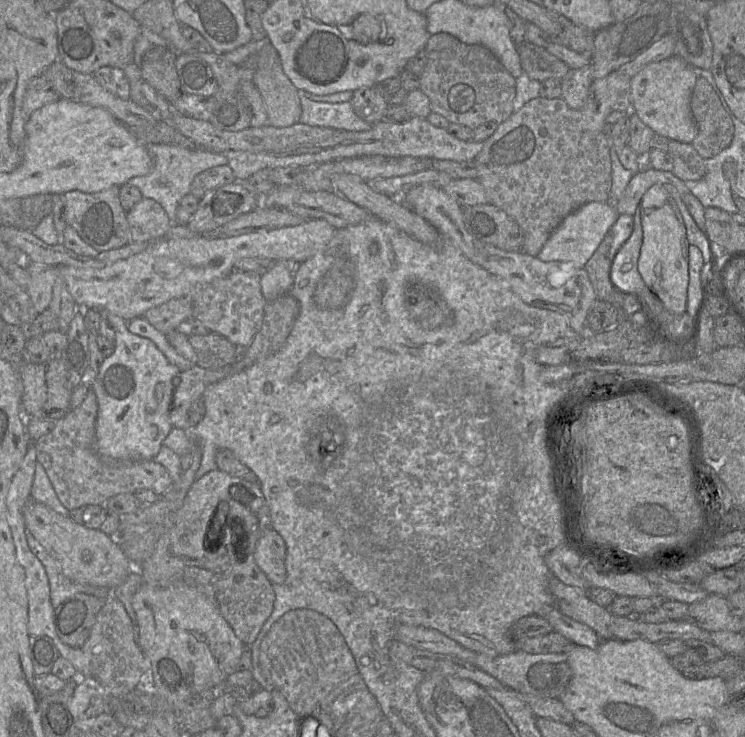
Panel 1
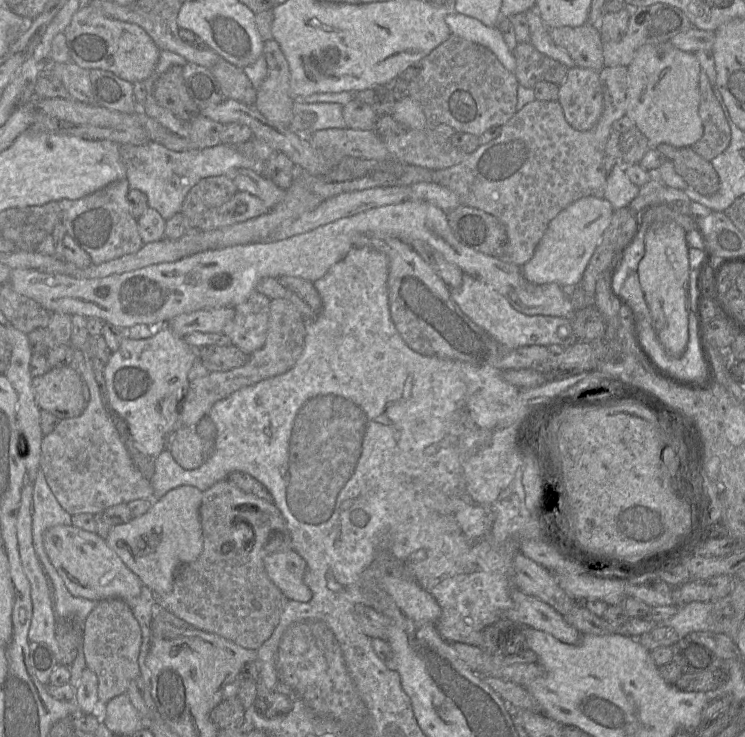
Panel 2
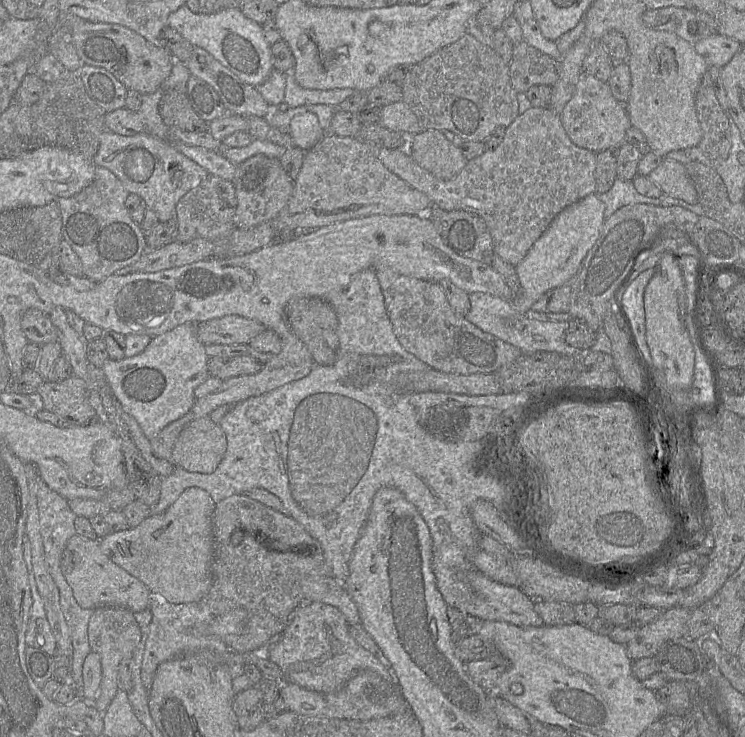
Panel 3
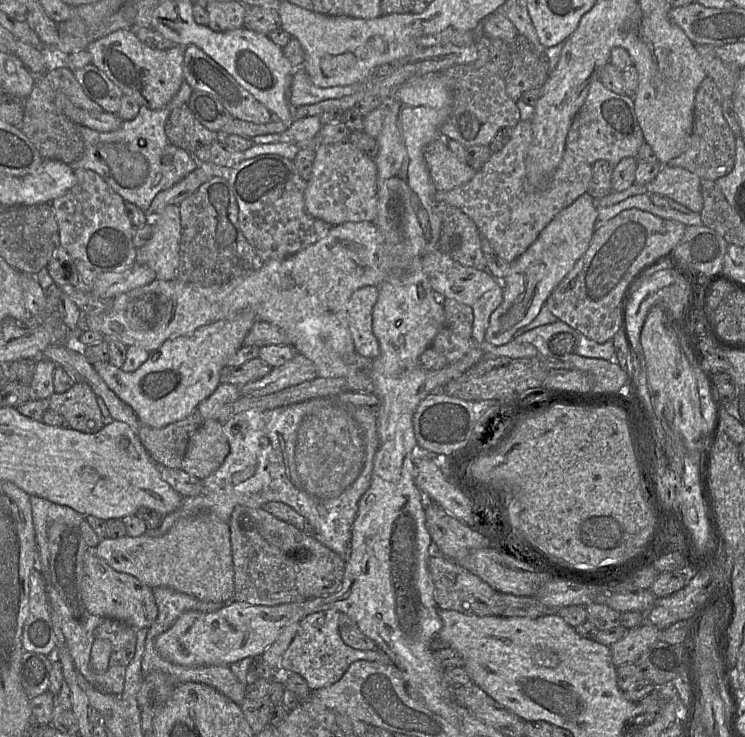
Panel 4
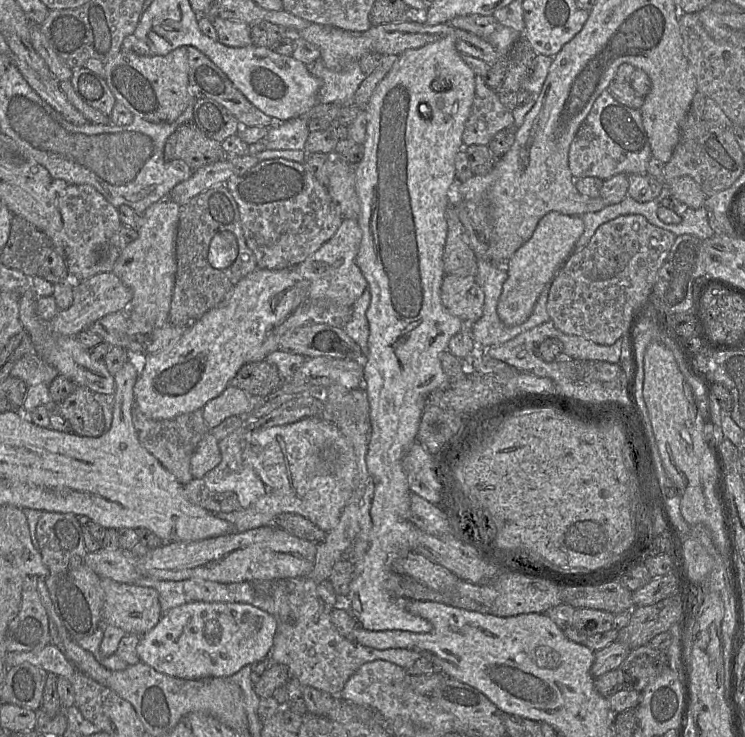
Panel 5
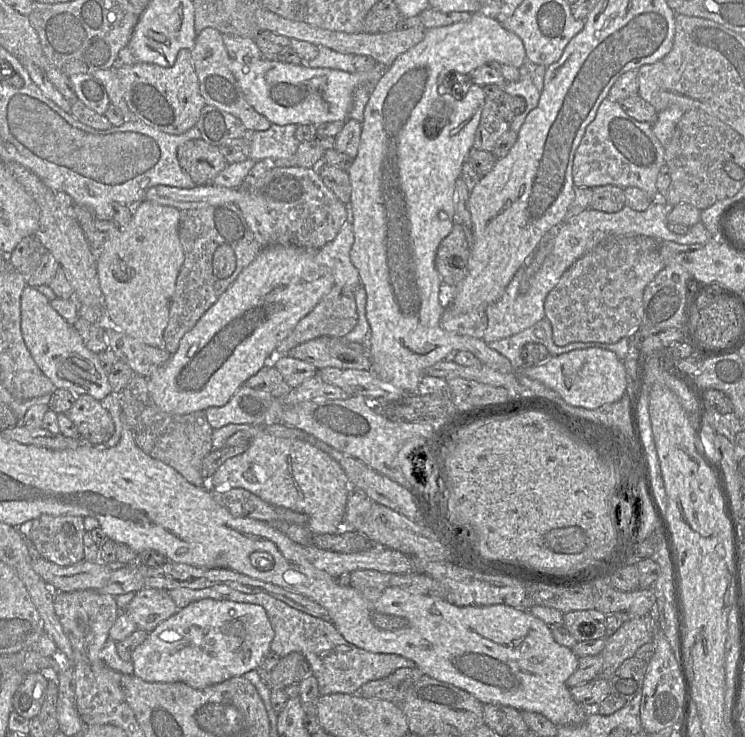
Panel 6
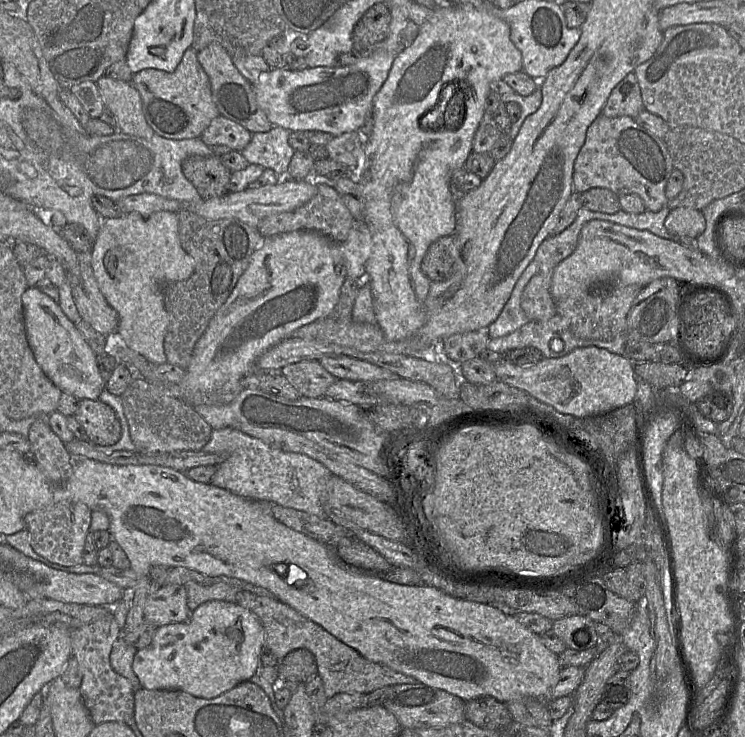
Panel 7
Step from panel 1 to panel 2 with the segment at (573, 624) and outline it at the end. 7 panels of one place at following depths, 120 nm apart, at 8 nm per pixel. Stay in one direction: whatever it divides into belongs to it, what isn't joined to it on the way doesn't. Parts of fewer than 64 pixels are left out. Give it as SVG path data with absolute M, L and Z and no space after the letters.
M516 587L510 591L512 607L504 614L504 619L511 620L518 627L532 627L549 633L563 643L577 645L581 633L569 625L564 617L547 603L524 594Z

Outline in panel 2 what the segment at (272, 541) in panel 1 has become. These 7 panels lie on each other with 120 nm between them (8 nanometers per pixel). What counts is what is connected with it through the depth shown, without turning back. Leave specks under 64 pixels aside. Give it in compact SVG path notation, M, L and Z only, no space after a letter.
M296 551L272 553L264 559L264 566L269 578L289 600L311 600L312 592L304 582L307 564Z

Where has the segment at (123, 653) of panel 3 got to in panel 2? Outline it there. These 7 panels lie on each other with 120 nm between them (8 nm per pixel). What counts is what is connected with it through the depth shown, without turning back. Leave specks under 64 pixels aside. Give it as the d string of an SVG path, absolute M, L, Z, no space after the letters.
M120 598L99 601L84 624L83 653L86 667L98 678L99 707L126 693L131 680L140 676L138 656L142 641L141 628L127 603Z

